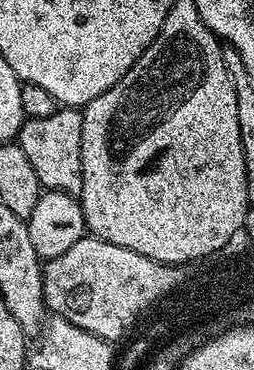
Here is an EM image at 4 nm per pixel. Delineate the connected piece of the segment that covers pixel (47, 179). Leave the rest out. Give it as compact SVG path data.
M56 108L52 116L27 118L22 123L16 145L28 156L38 177L39 187L75 196L82 193L82 110Z

